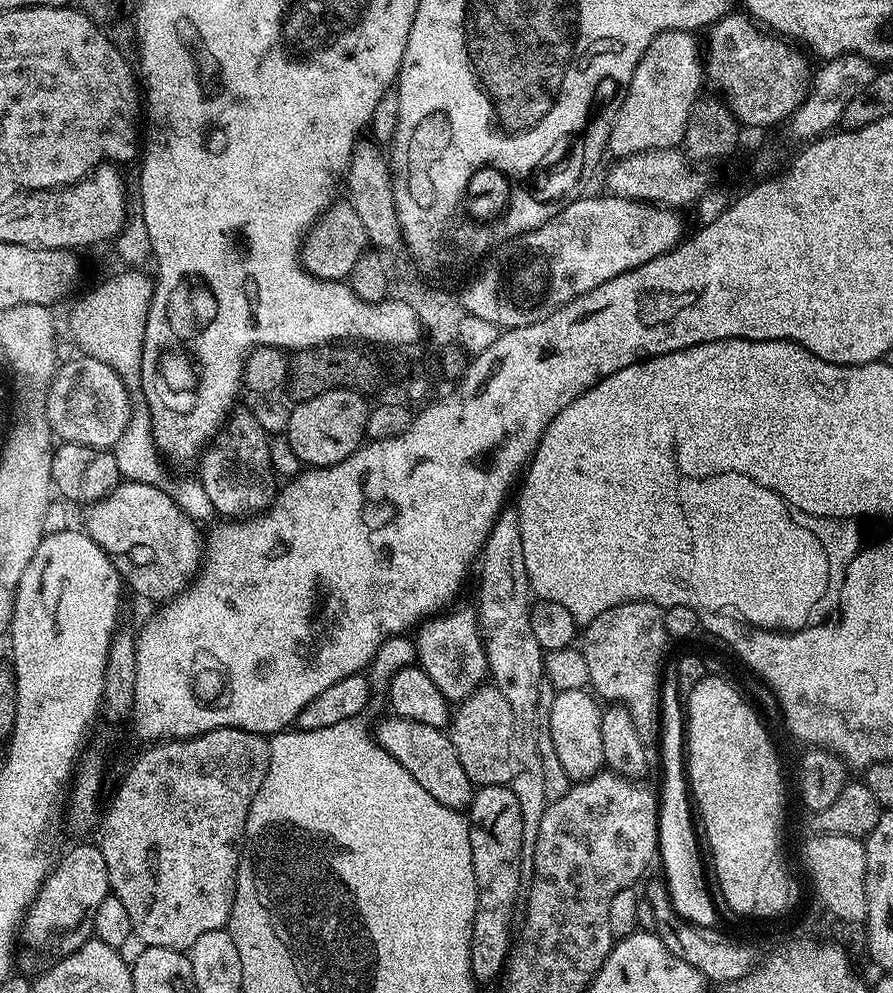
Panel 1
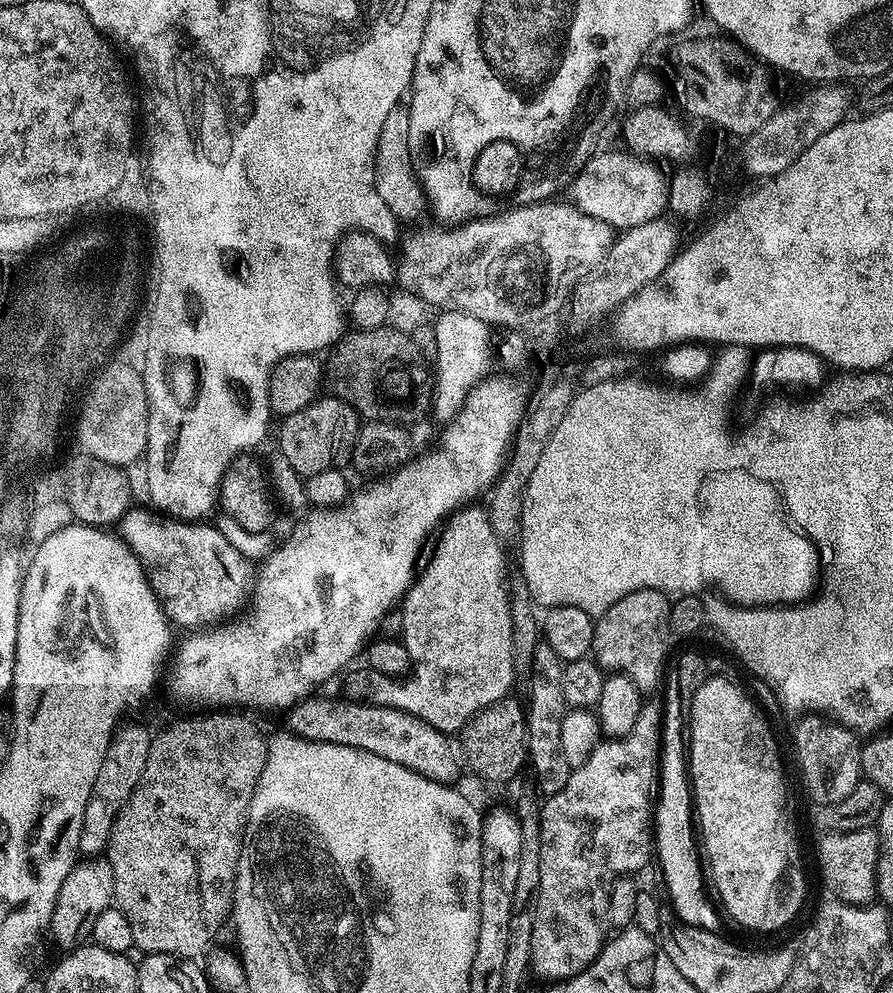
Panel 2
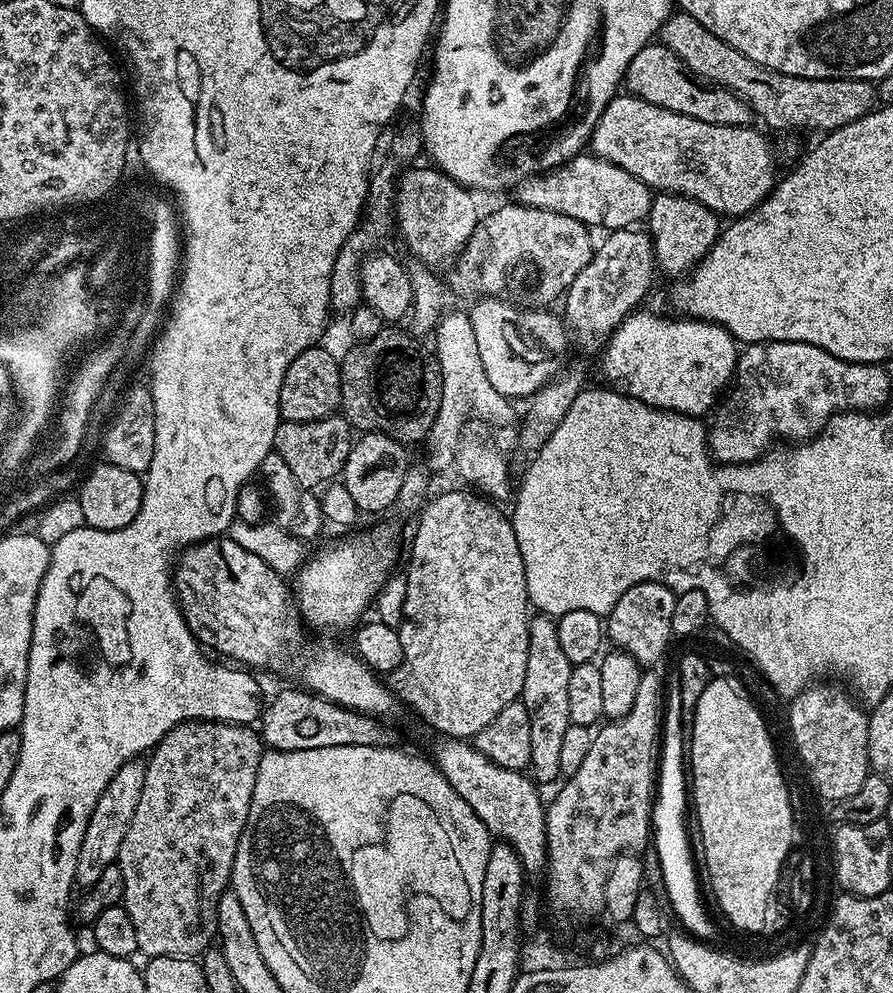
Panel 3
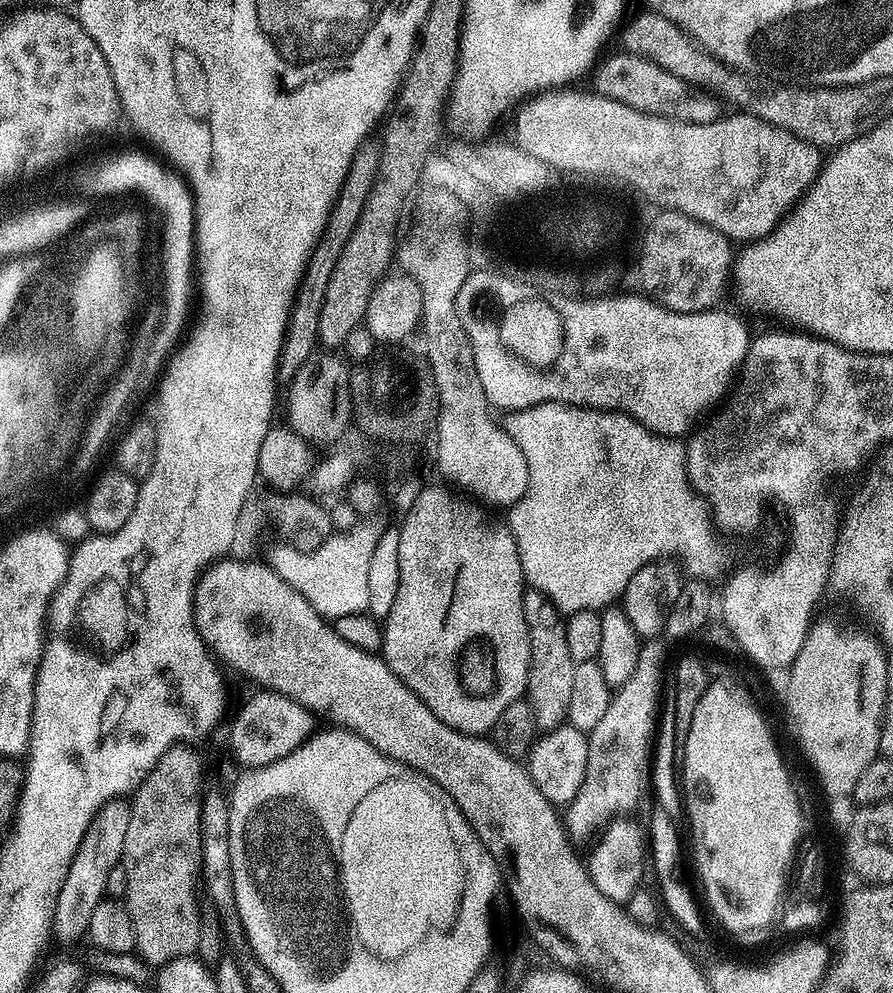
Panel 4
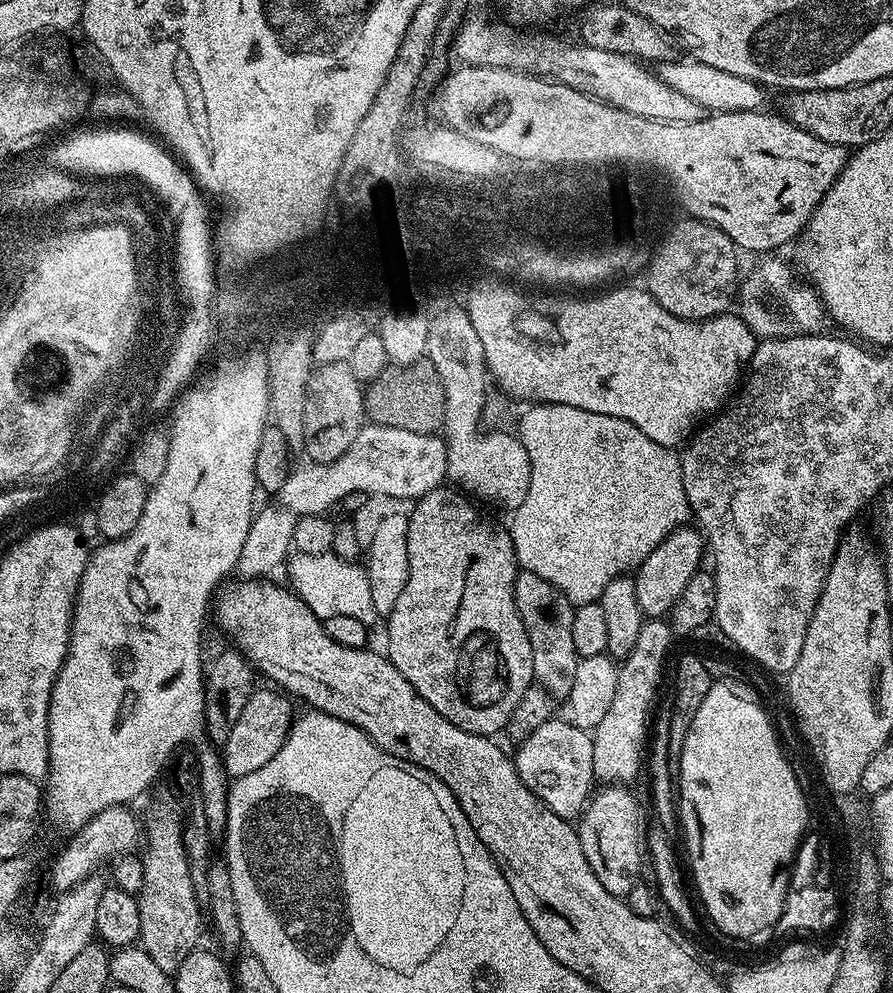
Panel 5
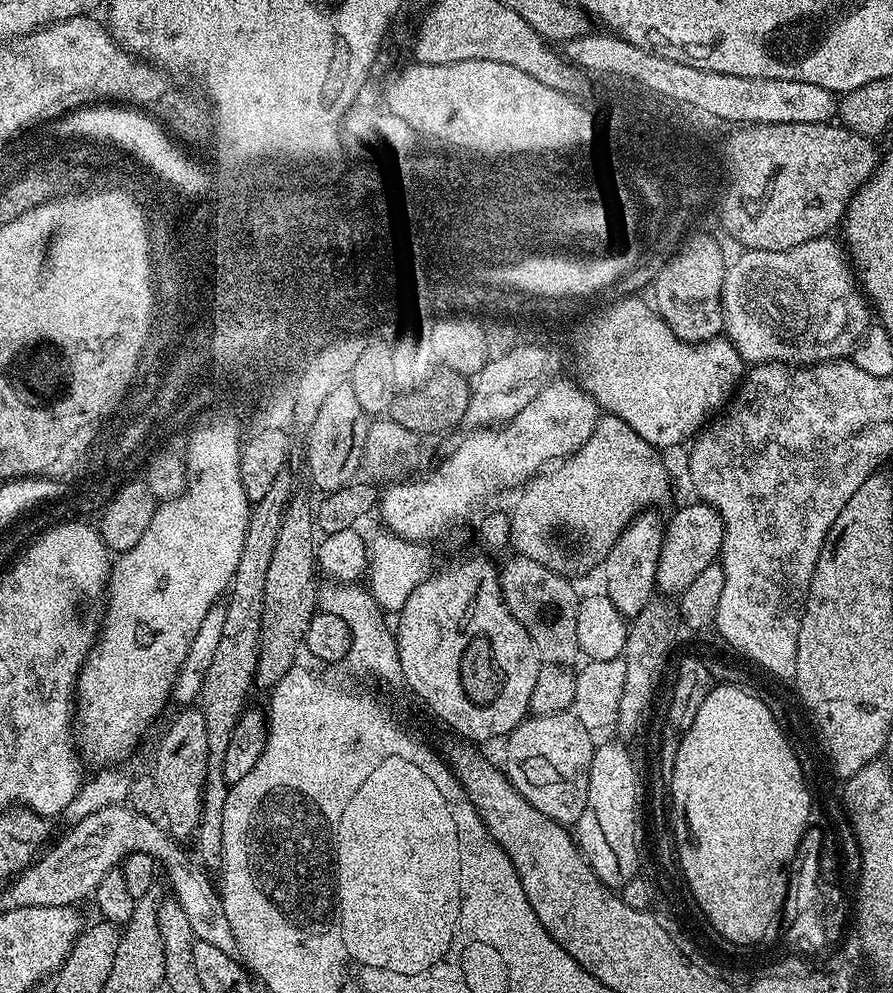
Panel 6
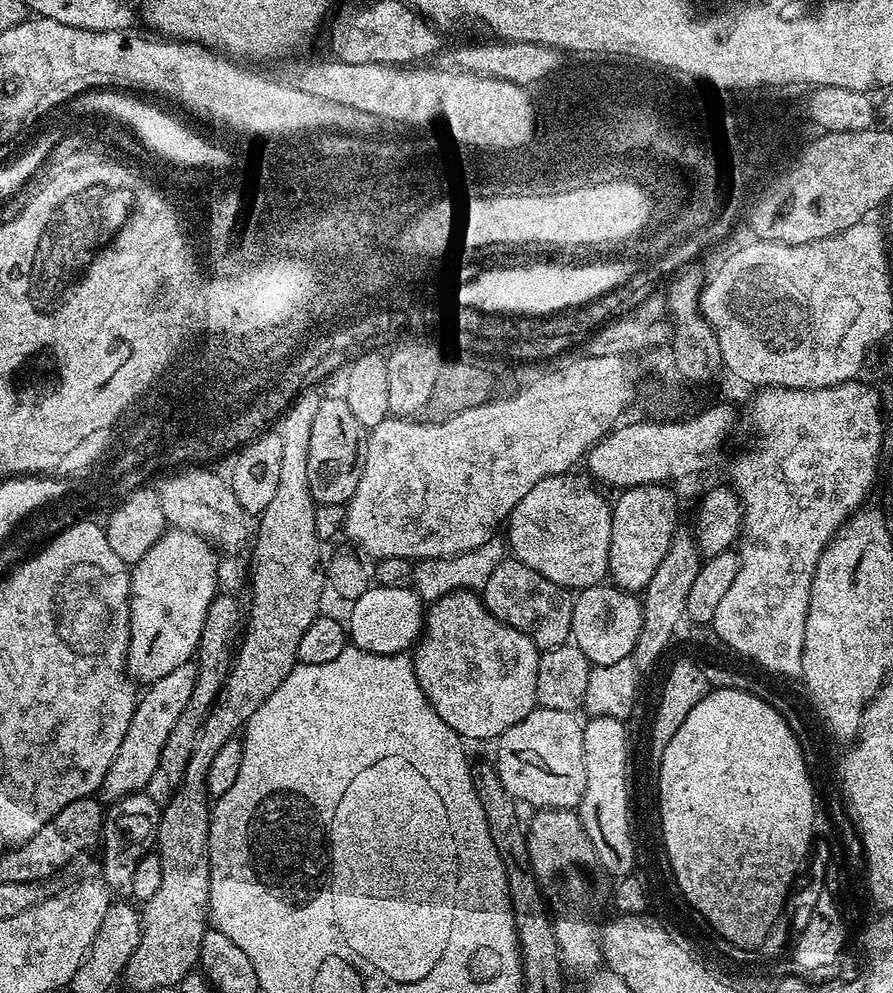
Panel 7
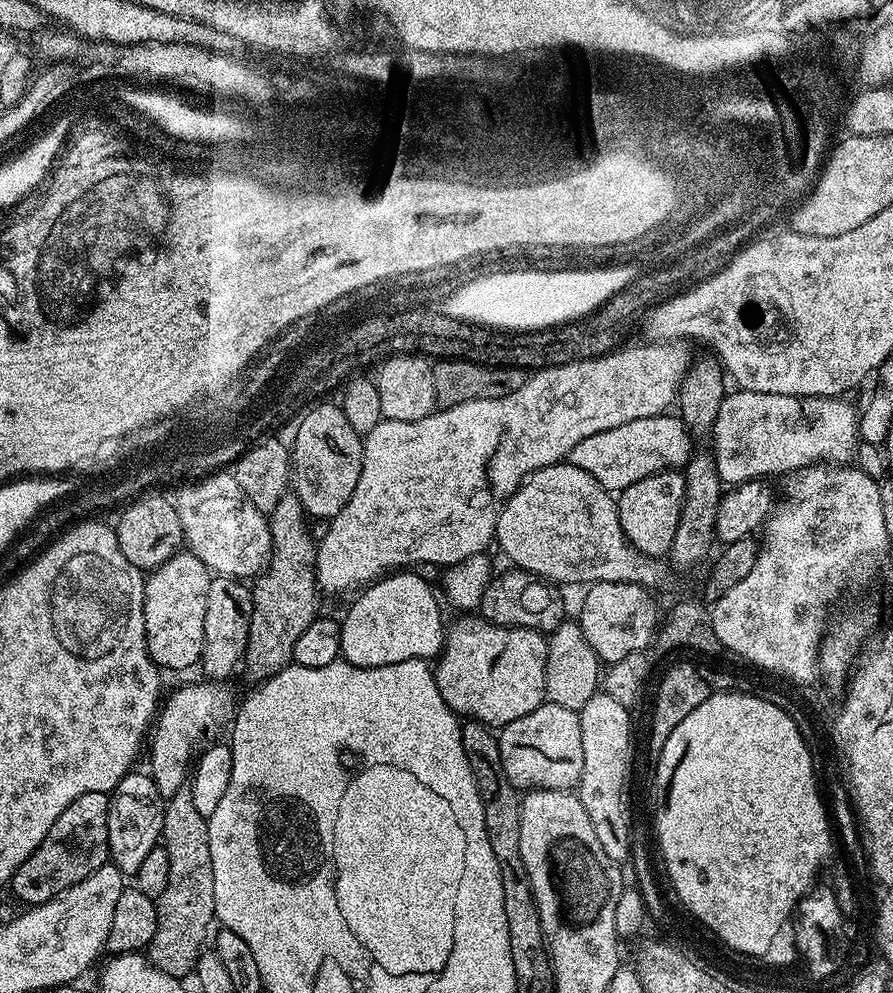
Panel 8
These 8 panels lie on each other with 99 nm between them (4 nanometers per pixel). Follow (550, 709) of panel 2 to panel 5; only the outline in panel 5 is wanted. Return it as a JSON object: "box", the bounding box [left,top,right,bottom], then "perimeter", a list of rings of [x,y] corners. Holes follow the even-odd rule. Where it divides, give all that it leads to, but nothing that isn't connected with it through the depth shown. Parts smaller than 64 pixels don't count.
{"box":[514,570,581,701],"perimeter":[[[523,570],[516,573],[514,602],[516,603],[518,614],[522,618],[522,626],[526,630],[526,638],[530,638],[532,675],[535,683],[557,701],[567,701],[570,694],[570,685],[574,682],[574,670],[578,670],[578,662],[581,657],[574,650],[574,614],[576,613],[576,608],[572,601],[566,598],[566,594],[562,594],[562,590],[558,590],[558,586],[546,582],[546,578],[538,578],[538,574]]]}

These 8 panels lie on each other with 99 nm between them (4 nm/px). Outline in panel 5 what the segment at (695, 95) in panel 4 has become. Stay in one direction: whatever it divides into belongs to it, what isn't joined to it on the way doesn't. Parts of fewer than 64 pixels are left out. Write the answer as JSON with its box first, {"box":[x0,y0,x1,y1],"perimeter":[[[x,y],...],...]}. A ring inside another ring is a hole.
{"box":[454,10,705,122],"perimeter":[[[472,10],[461,20],[454,37],[454,56],[464,66],[514,68],[547,78],[642,118],[662,122],[698,122],[705,116],[703,106],[672,89],[651,67],[645,66],[635,57],[614,54],[610,50],[594,50],[582,43],[573,44],[567,44],[556,36],[519,36],[496,24],[490,13]]]}

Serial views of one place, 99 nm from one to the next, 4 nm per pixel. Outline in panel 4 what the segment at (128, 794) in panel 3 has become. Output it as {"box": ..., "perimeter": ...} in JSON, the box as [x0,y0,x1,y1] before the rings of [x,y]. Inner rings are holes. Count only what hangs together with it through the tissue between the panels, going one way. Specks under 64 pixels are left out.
{"box":[54,799,132,936],"perimeter":[[[127,799],[108,800],[94,814],[82,842],[78,846],[78,854],[70,862],[70,870],[62,882],[62,890],[58,890],[54,928],[64,936],[81,936],[87,933],[90,918],[94,914],[94,906],[106,896],[106,878],[110,870],[121,863],[126,842],[126,829],[130,827],[132,805]]]}

